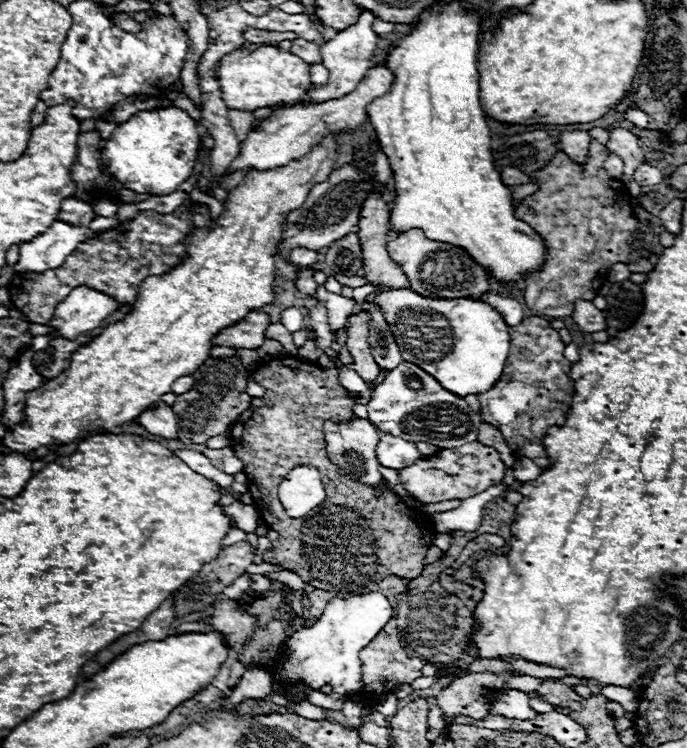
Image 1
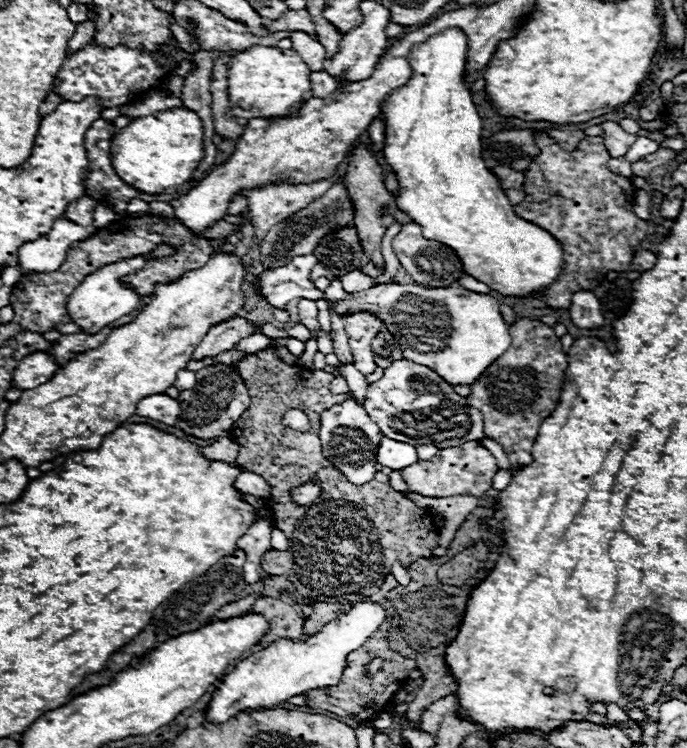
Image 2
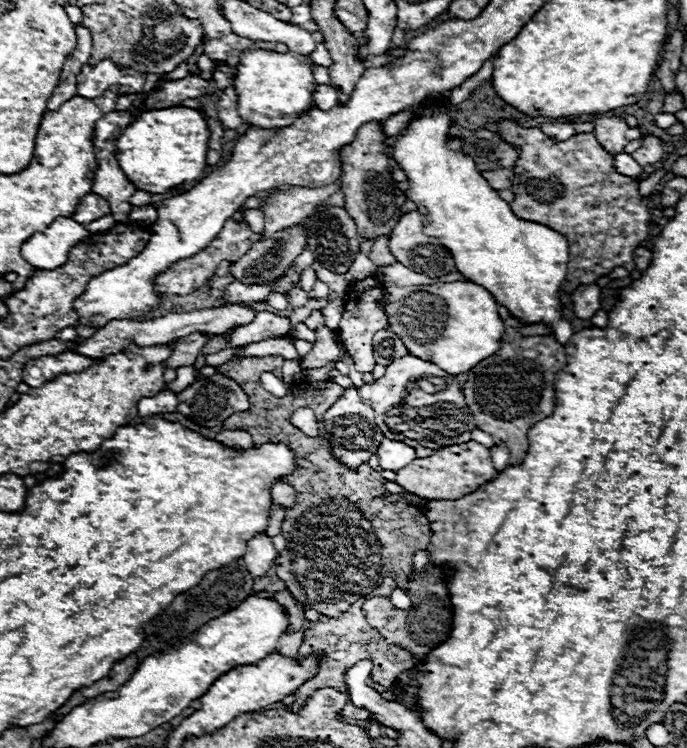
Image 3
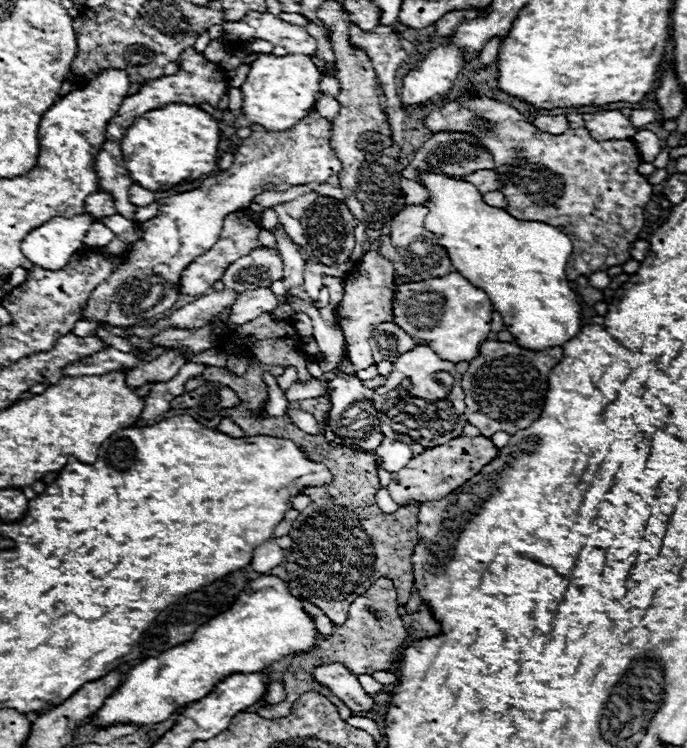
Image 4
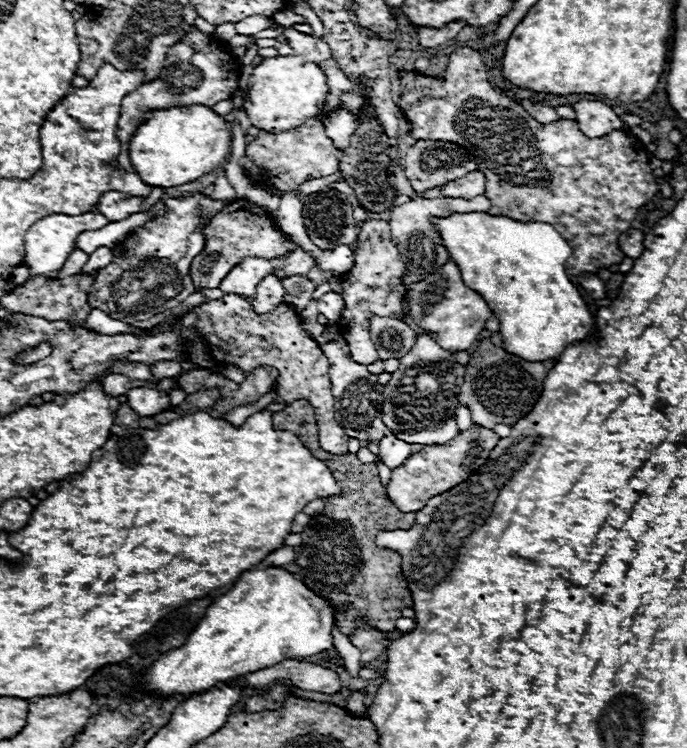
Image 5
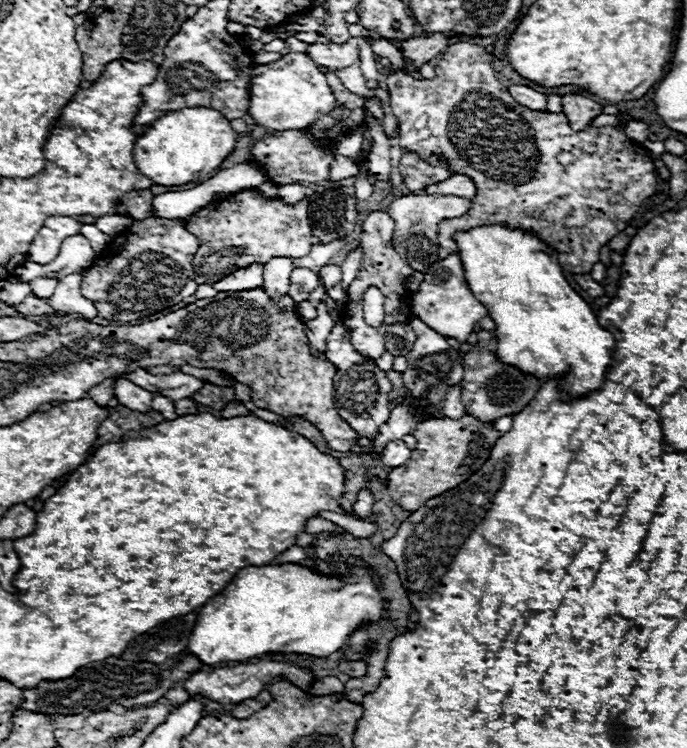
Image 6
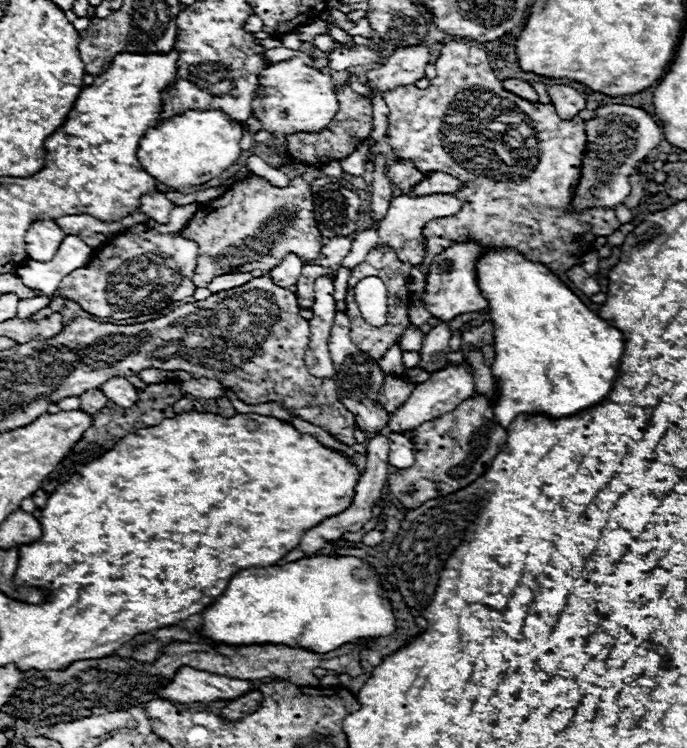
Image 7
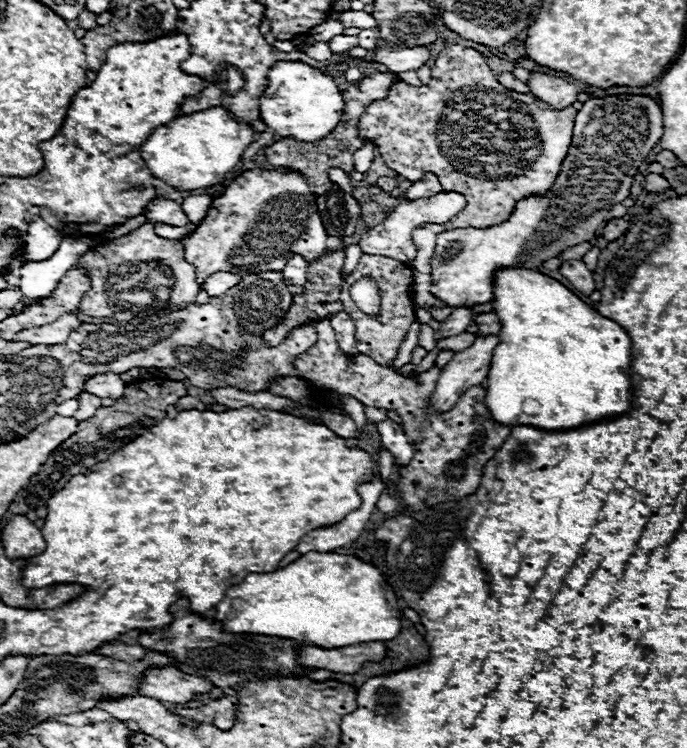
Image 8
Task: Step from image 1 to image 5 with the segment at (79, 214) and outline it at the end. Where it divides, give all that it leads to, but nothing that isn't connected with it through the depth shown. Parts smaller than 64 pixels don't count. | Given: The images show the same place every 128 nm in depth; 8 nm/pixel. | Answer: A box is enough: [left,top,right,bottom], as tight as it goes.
[98,192,144,222]

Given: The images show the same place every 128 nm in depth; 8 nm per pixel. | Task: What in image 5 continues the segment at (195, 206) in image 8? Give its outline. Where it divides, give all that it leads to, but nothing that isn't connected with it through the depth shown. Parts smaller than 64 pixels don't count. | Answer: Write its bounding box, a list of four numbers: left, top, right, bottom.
[26,212,110,276]

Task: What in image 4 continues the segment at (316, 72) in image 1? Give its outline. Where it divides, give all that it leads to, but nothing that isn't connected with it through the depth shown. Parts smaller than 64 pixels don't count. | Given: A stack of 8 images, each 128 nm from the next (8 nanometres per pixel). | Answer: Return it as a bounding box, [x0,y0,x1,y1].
[316,96,340,122]

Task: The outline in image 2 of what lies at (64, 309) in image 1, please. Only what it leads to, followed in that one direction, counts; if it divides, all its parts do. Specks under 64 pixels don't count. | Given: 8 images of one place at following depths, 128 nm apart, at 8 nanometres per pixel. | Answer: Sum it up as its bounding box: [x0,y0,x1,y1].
[66,244,176,334]

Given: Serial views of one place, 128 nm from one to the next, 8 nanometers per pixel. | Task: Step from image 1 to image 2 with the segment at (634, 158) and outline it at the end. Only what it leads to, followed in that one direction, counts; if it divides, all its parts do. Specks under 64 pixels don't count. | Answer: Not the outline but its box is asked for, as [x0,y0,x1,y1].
[600,122,636,158]

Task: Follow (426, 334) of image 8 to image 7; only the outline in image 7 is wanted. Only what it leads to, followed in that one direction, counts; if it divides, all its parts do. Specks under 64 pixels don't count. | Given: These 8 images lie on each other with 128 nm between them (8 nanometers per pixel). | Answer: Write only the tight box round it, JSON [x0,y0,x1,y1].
[398,324,424,352]

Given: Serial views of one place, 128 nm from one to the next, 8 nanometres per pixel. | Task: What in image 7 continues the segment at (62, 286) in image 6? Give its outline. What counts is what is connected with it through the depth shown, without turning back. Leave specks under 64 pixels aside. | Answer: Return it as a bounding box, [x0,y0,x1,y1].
[16,295,49,319]

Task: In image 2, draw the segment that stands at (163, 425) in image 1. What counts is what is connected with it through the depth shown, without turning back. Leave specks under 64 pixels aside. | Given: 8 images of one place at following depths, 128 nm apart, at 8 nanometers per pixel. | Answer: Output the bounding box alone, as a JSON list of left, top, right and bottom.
[136,394,180,426]

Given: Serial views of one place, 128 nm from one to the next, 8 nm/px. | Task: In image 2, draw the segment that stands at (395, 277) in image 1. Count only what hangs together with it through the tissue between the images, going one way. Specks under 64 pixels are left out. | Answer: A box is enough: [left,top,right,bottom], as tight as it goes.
[344,144,398,266]

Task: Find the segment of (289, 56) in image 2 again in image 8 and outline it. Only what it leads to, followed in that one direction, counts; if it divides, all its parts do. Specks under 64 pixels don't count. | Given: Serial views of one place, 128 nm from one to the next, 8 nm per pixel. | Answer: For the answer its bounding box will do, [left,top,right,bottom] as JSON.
[260,62,344,142]

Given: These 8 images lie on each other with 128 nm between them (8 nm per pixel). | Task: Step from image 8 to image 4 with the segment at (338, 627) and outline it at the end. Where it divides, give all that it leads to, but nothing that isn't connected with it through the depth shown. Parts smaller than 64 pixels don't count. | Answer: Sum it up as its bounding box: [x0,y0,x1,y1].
[90,574,318,726]

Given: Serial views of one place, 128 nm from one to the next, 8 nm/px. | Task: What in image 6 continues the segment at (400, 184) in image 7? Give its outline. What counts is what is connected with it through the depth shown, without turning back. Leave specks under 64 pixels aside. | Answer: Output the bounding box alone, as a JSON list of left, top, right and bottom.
[398,152,452,192]

